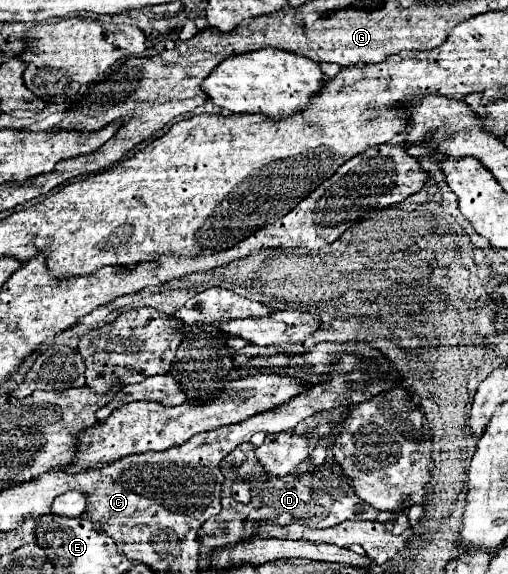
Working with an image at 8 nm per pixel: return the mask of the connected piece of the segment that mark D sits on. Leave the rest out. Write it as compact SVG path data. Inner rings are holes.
M243 442L221 460L221 472L225 476L225 486L221 492L223 510L215 516L215 522L219 522L219 526L227 526L227 534L239 534L239 540L251 538L261 522L275 526L303 524L311 528L329 528L345 520L377 520L379 516L379 510L367 506L355 494L351 480L341 470L341 466L337 466L337 462L325 462L323 468L279 478L263 472L261 462L255 458L255 446L251 442ZM237 480L249 480L251 500L247 504L237 502L231 494L231 486Z

